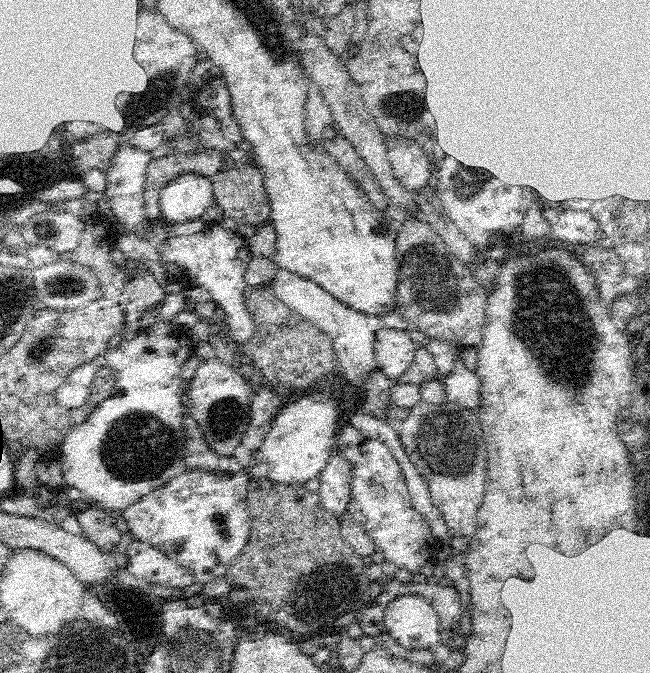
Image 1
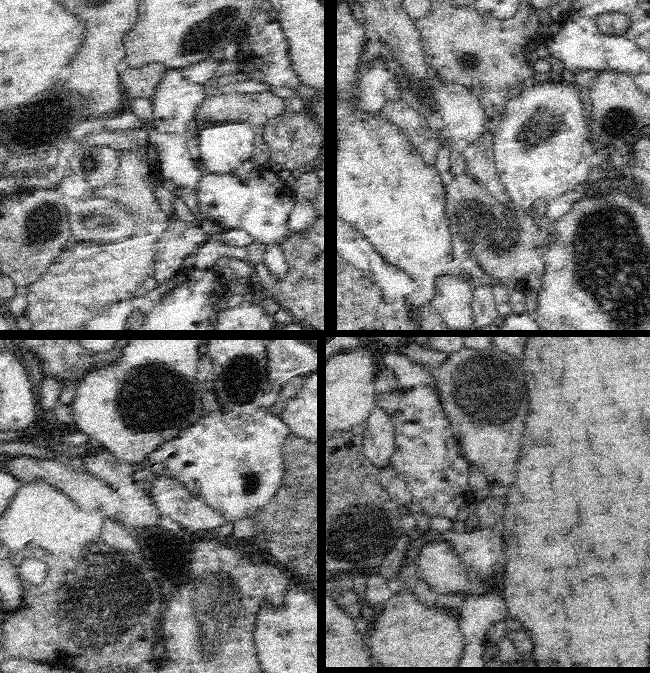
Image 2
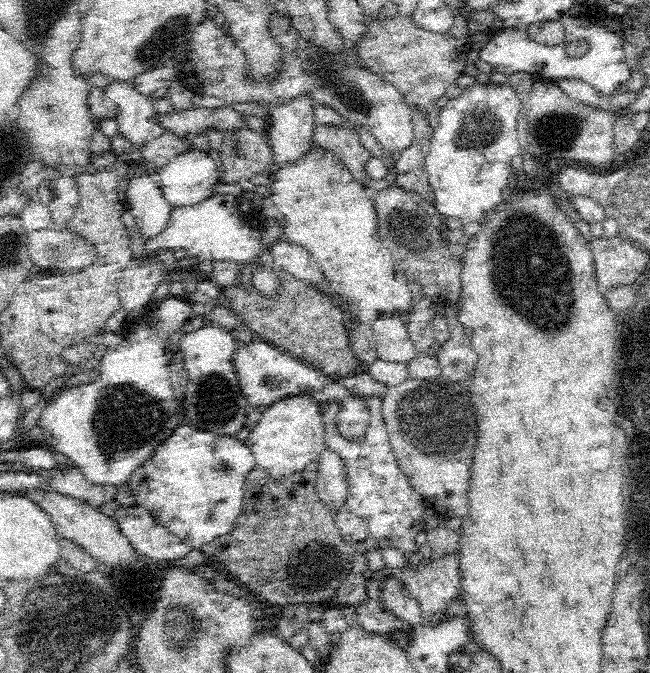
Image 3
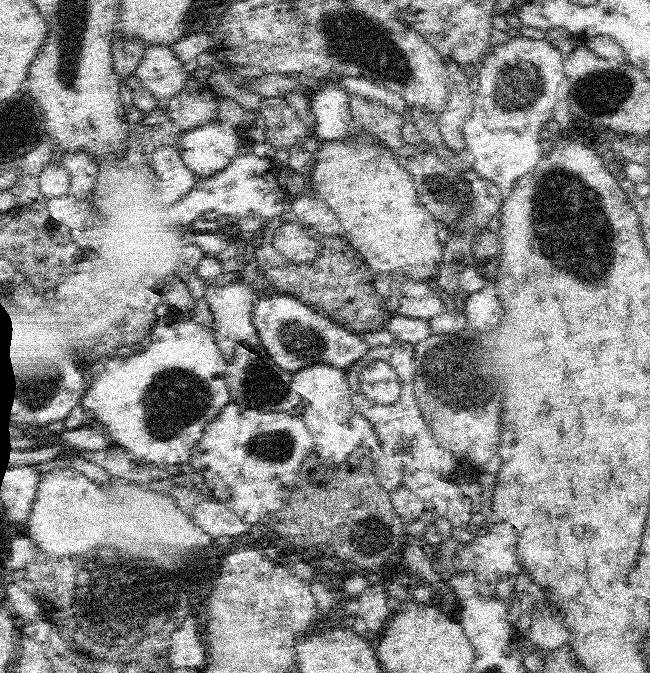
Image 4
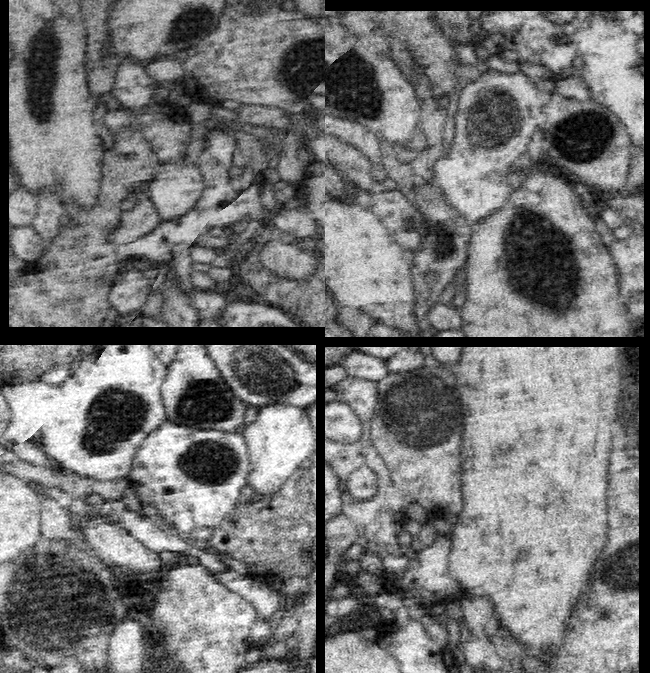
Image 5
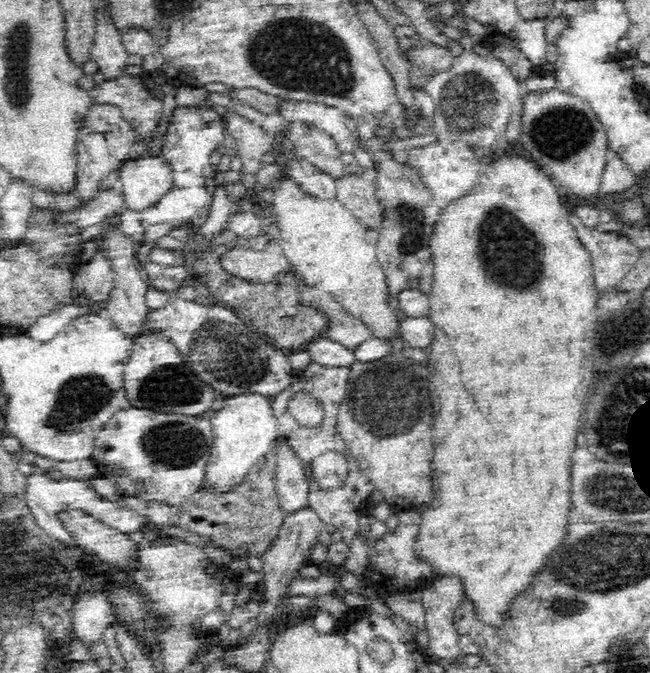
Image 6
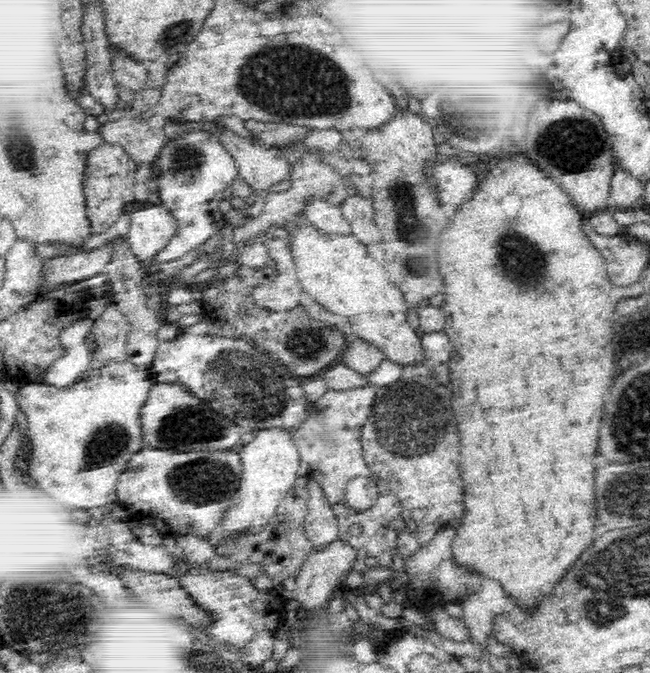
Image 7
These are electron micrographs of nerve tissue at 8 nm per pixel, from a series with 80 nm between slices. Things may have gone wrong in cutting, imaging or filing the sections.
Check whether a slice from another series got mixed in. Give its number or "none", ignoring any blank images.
none

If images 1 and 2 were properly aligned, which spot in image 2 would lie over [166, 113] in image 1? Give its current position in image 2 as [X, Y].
[216, 55]

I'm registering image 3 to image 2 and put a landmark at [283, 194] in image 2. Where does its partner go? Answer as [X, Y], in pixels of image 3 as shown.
[247, 220]

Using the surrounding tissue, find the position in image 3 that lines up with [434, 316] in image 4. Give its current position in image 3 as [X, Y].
[407, 359]

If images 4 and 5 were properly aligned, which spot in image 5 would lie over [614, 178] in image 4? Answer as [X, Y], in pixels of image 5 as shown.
[585, 222]

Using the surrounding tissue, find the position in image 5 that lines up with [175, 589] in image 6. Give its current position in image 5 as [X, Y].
[215, 606]

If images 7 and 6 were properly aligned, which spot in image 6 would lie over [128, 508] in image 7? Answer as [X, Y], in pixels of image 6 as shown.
[99, 464]

